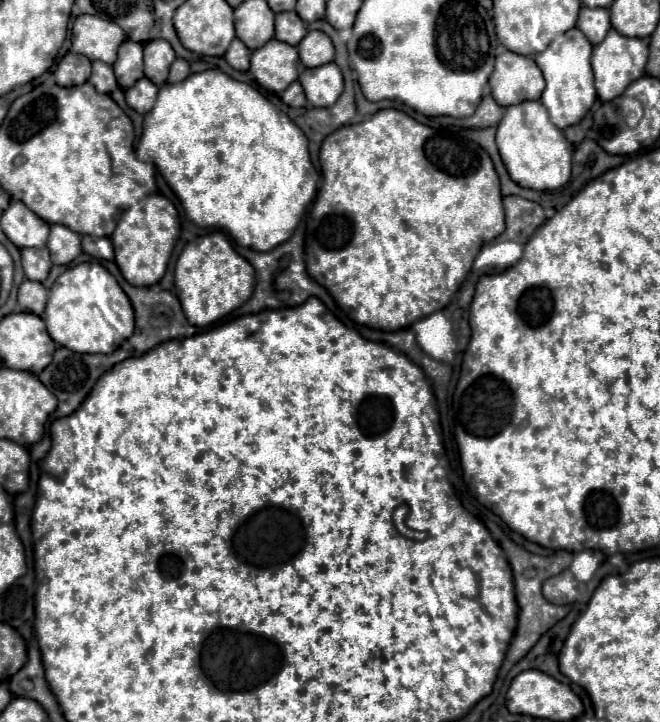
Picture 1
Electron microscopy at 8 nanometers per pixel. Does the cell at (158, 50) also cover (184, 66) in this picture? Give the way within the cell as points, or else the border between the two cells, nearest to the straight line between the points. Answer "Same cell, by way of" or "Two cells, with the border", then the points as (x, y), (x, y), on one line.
Two cells, with the border (167, 82), (169, 77), (169, 70), (171, 69), (172, 63), (177, 58)

